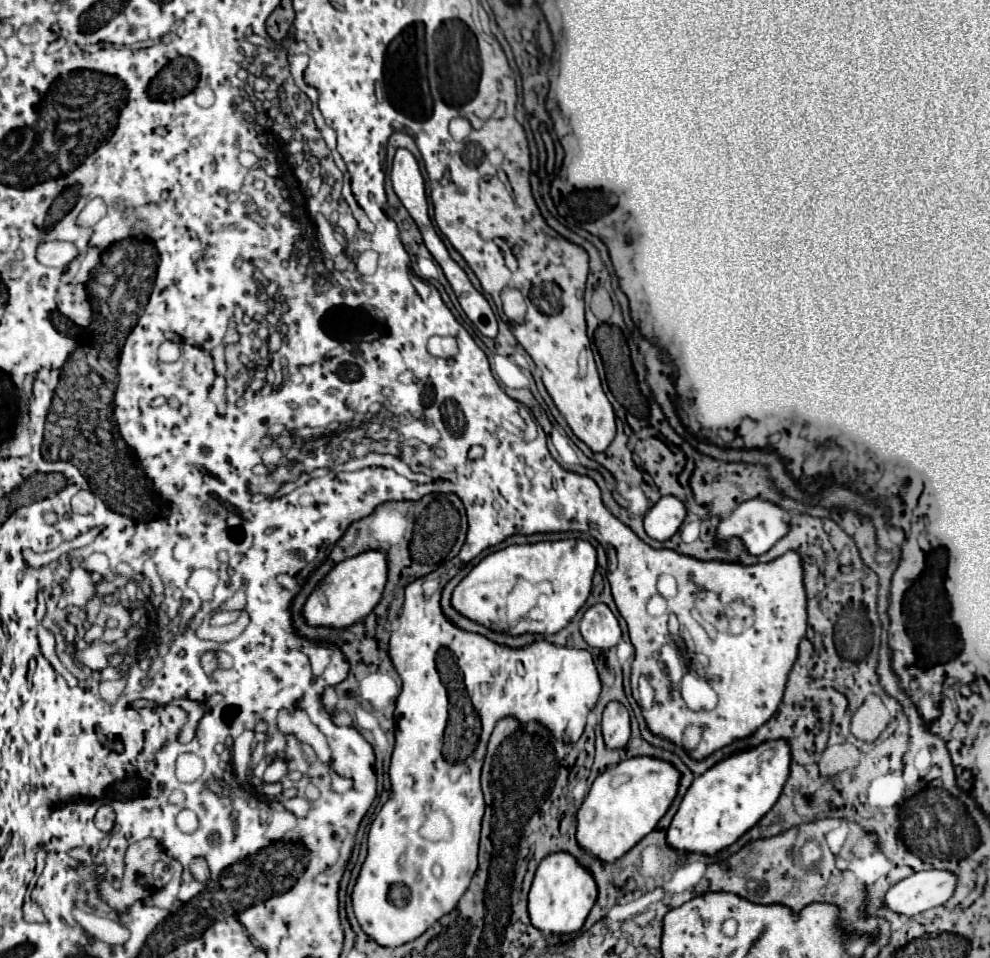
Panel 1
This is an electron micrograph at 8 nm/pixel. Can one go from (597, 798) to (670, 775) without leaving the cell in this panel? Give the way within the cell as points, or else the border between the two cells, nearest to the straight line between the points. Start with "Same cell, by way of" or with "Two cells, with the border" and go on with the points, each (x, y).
Same cell, by way of (634, 800)

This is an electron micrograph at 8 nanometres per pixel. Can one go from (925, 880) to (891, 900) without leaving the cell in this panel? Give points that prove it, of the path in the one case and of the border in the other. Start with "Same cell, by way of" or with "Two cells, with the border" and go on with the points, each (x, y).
Same cell, by way of (908, 893)

